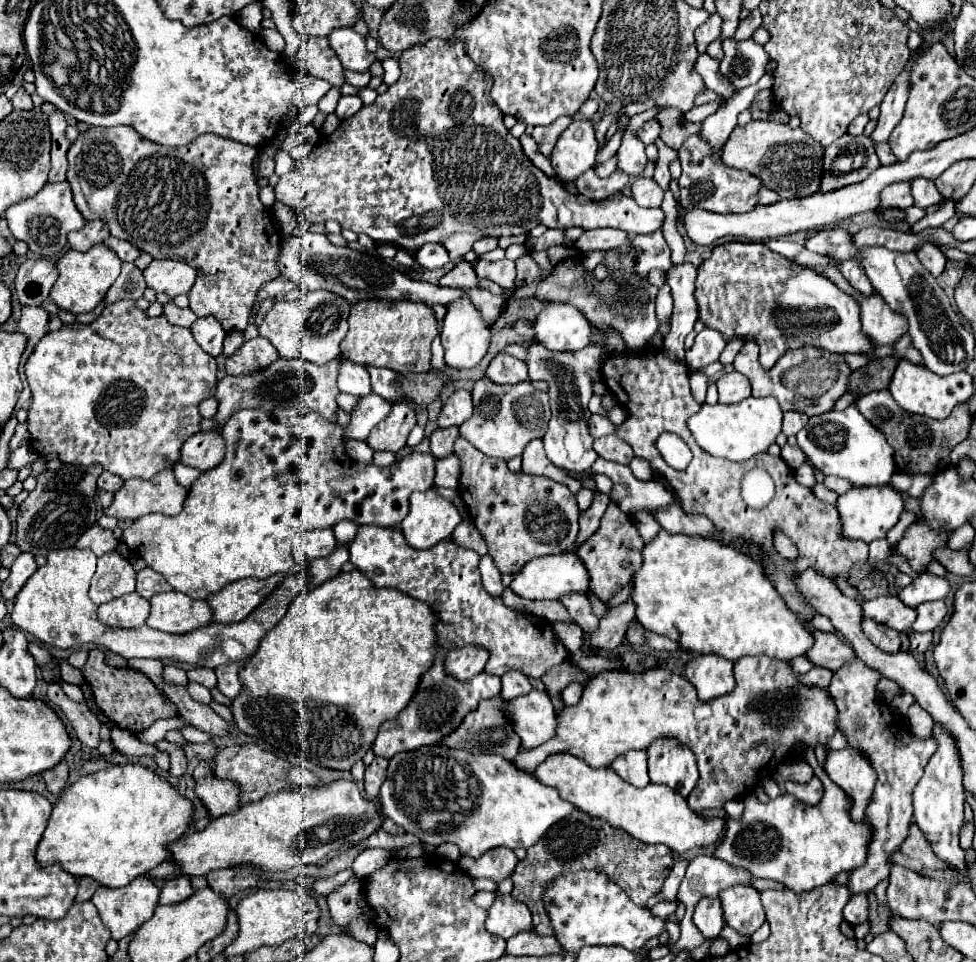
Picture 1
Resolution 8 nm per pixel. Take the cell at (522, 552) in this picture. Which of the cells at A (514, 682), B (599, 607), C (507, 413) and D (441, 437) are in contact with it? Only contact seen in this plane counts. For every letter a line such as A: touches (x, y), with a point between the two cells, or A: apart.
A: apart
B: apart
C: touches (480, 450)
D: touches (454, 443)

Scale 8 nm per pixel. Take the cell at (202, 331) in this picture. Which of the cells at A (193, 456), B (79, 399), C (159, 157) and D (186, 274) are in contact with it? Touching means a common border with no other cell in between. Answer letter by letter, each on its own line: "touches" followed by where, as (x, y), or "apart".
A: apart
B: touches (198, 344)
C: touches (216, 320)
D: apart

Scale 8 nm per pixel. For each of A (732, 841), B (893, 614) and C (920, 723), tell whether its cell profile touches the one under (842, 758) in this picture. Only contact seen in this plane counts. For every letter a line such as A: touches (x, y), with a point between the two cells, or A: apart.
A: touches (844, 792)
B: apart
C: apart

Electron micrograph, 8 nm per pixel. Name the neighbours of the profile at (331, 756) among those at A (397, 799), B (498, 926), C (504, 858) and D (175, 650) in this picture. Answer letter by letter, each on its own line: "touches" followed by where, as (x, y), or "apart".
A: apart
B: apart
C: apart
D: touches (288, 607)

